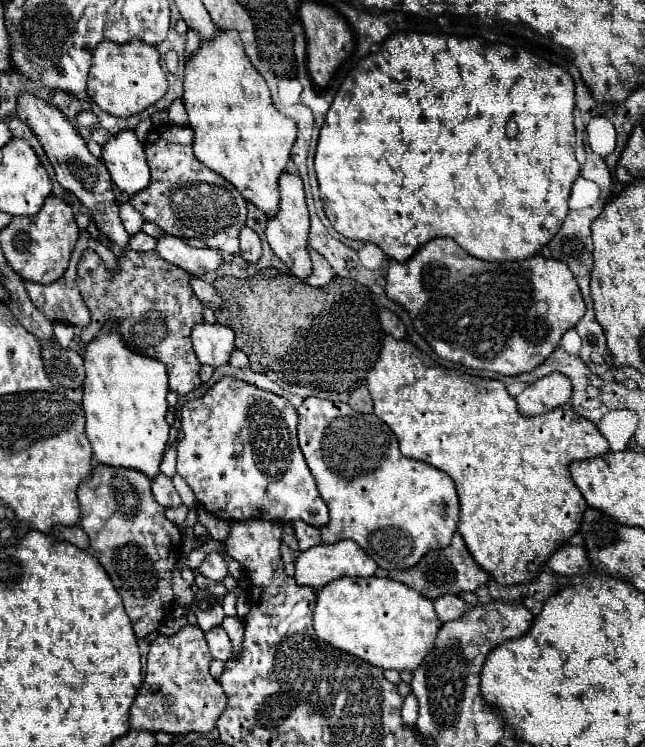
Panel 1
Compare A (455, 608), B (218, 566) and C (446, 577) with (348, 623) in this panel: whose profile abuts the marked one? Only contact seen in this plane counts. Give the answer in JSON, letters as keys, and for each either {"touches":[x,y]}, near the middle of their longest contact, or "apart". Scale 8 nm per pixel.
{"A":{"touches":[436,612]},"B":"apart","C":{"touches":[404,584]}}

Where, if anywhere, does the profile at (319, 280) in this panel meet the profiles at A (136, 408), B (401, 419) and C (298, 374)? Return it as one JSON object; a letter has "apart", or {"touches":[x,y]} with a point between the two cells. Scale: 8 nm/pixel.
{"A":"apart","B":"apart","C":{"touches":[319,286]}}

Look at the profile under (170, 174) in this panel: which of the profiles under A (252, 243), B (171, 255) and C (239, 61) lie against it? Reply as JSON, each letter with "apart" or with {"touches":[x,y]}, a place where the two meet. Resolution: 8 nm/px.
{"A":{"touches":[238,240]},"B":{"touches":[213,248]},"C":{"touches":[214,170]}}

